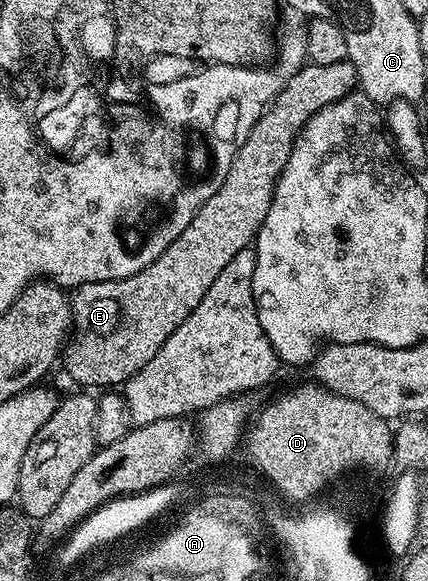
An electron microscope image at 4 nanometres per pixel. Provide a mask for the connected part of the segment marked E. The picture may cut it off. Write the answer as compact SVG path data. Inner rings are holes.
M349 61L336 65L307 62L305 67L301 67L289 79L286 88L270 102L256 125L252 125L248 137L230 162L226 179L220 189L216 189L216 193L212 193L212 197L204 201L188 229L184 229L180 237L171 239L162 247L160 257L155 263L127 279L96 281L73 288L70 295L72 334L60 352L60 363L66 366L67 373L82 386L79 388L114 389L117 388L114 387L117 383L118 386L125 385L133 375L144 369L144 365L148 365L148 361L152 361L152 357L156 357L156 353L160 353L164 341L168 341L168 337L172 337L172 333L176 333L176 329L184 325L192 309L196 309L196 305L204 301L204 293L212 289L212 281L220 277L220 269L224 269L224 265L228 265L228 261L232 261L236 253L247 250L258 238L260 225L264 225L264 217L268 217L278 179L288 165L288 157L303 125L316 113L320 113L320 109L340 101L340 97L349 95L357 87L358 74Z

